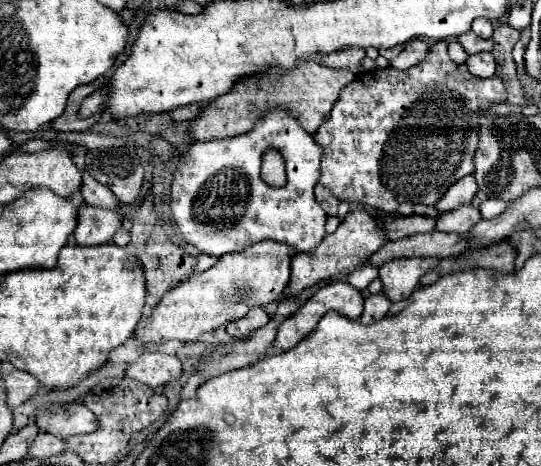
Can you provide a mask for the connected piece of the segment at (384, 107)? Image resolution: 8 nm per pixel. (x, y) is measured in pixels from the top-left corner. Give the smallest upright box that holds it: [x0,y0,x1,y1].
[314,40,504,216]

